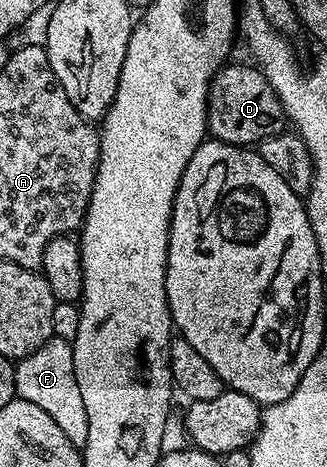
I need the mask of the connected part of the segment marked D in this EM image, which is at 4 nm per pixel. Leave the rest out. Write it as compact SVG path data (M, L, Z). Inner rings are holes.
M252 64L232 65L221 66L220 71L212 77L212 87L208 89L206 130L217 142L229 142L231 146L248 148L281 133L286 126L286 115L279 96L259 68Z

